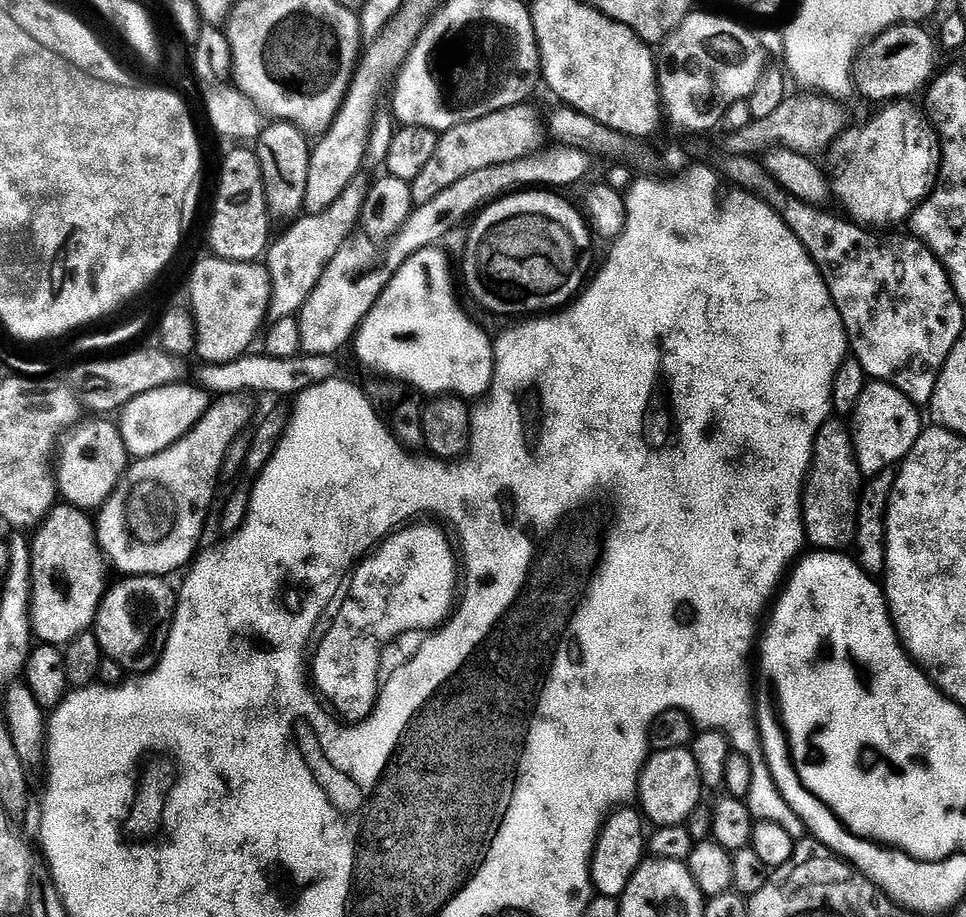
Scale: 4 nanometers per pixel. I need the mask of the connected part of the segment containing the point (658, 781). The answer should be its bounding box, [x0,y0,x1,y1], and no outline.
[638,747,706,828]

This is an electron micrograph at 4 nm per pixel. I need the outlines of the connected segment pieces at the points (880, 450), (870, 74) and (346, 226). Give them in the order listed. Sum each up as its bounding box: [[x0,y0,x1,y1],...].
[[850,382,922,478],[850,23,938,102],[266,176,370,321]]

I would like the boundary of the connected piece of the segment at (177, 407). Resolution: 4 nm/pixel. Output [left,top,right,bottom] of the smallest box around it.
[118,382,209,460]

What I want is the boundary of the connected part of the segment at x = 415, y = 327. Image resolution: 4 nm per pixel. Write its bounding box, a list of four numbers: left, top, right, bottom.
[354,246,488,394]

